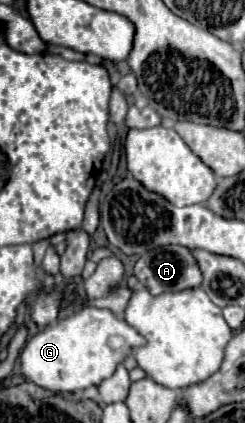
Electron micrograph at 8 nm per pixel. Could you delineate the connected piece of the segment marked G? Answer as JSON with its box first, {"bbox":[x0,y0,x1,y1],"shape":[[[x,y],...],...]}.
{"bbox":[20,306,144,392],"shape":[[[84,306],[28,340],[20,356],[22,374],[26,380],[52,392],[82,392],[88,386],[98,386],[104,378],[110,378],[116,366],[138,346],[144,346],[144,336],[128,326],[128,322],[106,308]]]}

